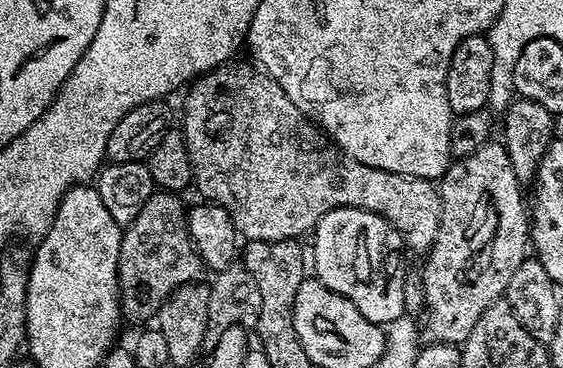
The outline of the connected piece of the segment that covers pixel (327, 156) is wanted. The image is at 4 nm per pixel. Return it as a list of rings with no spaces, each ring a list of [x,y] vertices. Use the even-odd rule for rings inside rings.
[[[227,63],[211,69],[210,72],[202,74],[185,90],[186,102],[182,105],[182,126],[180,132],[186,146],[188,147],[188,155],[192,163],[192,171],[194,172],[193,184],[198,185],[198,189],[203,193],[207,202],[224,207],[224,211],[228,211],[228,215],[234,224],[234,230],[239,233],[246,241],[293,241],[302,239],[302,236],[309,234],[318,228],[320,219],[324,219],[324,215],[328,215],[337,209],[363,209],[369,213],[375,213],[384,218],[397,233],[402,237],[402,244],[407,250],[410,249],[419,255],[425,255],[430,252],[434,241],[438,238],[440,231],[440,211],[442,210],[442,194],[439,186],[433,181],[426,181],[423,177],[405,177],[404,175],[396,175],[392,171],[384,171],[376,167],[368,167],[364,163],[360,163],[356,159],[352,159],[344,150],[338,148],[306,114],[302,113],[296,103],[292,103],[292,99],[288,99],[288,95],[280,87],[280,83],[276,83],[272,78],[263,73],[261,68],[250,65],[234,65],[235,63]]]

